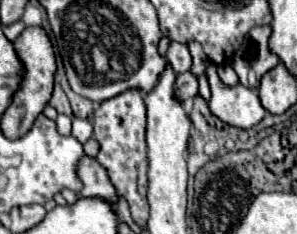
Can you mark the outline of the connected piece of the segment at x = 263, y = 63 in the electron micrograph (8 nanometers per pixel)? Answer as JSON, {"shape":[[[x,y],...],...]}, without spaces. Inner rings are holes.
{"shape":[[[268,24],[252,28],[244,44],[232,56],[232,66],[240,82],[252,90],[256,90],[260,86],[260,78],[280,62],[268,48],[270,34],[272,28]]]}

